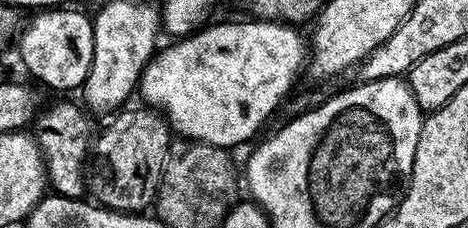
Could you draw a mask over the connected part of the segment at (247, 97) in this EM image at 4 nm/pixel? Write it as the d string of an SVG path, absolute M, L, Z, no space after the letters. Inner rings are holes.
M243 18L237 24L212 24L209 28L201 27L191 34L172 42L169 48L161 47L159 51L149 60L144 67L144 72L140 75L138 85L138 96L141 96L143 103L147 107L156 109L168 122L173 133L190 140L201 140L210 142L219 148L229 150L235 149L235 144L244 144L264 123L268 120L268 115L279 106L284 100L284 95L292 88L292 83L296 80L296 75L302 72L306 64L306 40L299 36L297 29L293 25L277 22L275 20L257 20L255 18Z

